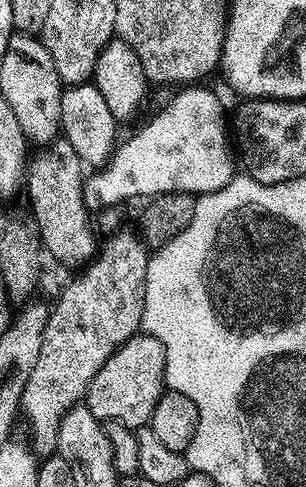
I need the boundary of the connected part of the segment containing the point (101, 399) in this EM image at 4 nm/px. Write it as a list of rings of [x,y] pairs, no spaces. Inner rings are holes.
[[[147,333],[131,335],[117,351],[94,373],[86,396],[90,413],[101,421],[121,423],[133,429],[149,426],[152,422],[154,405],[164,395],[166,384],[166,353],[162,341]]]

